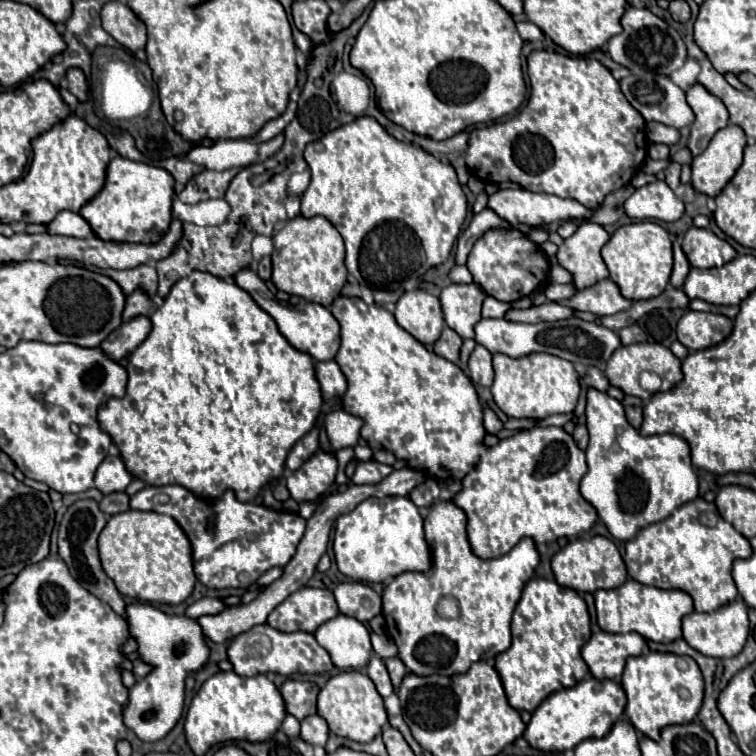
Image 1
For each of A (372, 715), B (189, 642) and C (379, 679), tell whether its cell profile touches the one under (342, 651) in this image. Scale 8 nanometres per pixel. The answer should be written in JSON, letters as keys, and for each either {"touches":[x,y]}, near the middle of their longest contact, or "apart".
{"A":{"touches":[354,669]},"B":"apart","C":{"touches":[368,661]}}

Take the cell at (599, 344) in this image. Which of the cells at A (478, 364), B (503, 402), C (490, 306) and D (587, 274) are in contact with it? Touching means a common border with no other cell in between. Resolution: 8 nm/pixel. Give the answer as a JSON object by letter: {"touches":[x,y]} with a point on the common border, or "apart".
{"A":{"touches":[485,348]},"B":{"touches":[539,352]},"C":{"touches":[492,317]},"D":"apart"}

